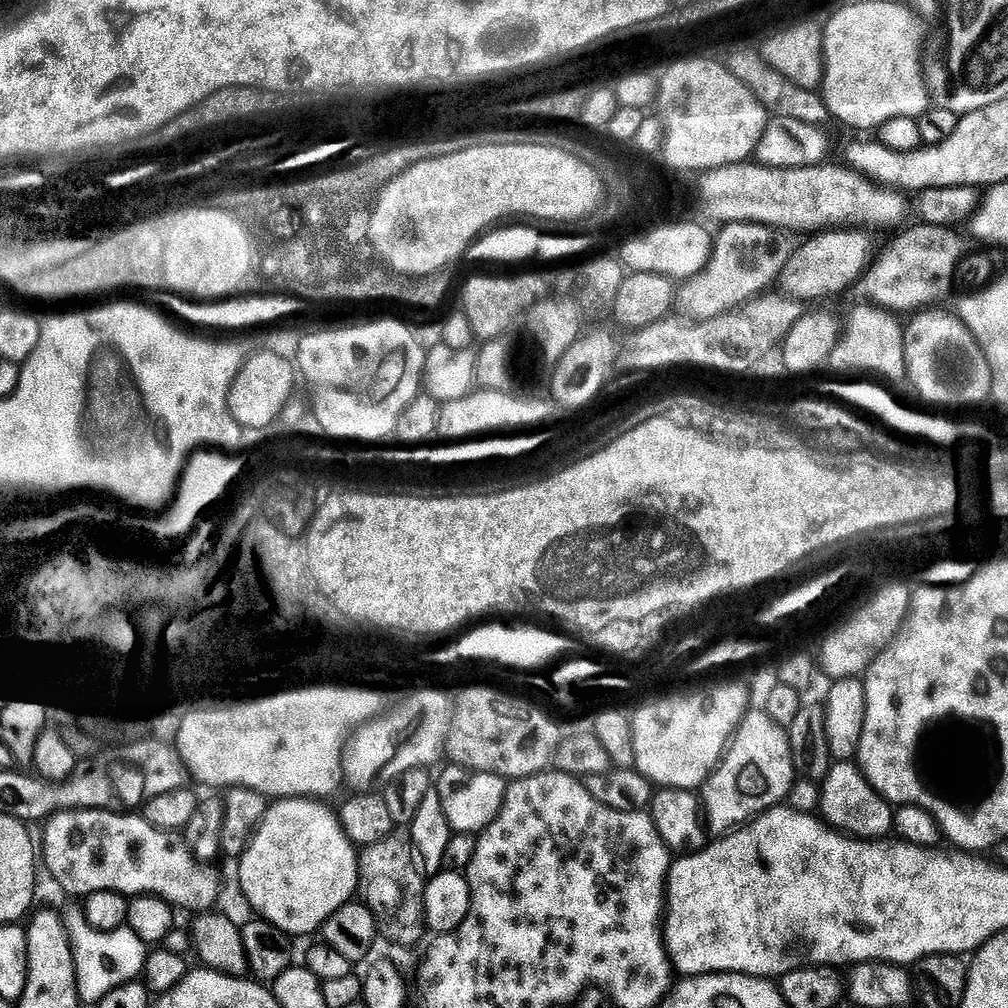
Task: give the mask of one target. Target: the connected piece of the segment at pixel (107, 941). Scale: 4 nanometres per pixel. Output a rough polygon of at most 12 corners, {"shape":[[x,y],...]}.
{"shape":[[79,907],[62,921],[85,1005],[143,973],[131,928],[96,930]]}

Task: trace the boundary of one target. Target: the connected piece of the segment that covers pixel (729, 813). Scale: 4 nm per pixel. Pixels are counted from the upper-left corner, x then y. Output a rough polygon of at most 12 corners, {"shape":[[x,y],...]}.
{"shape":[[749,711],[702,785],[727,834],[783,805],[797,779],[788,728]]}

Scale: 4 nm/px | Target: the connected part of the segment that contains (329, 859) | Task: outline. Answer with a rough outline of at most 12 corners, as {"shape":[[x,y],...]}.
{"shape":[[316,798],[277,799],[240,888],[293,938],[358,892],[357,845]]}

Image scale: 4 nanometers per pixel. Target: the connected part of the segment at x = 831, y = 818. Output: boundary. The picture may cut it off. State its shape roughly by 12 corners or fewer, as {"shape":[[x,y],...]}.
{"shape":[[852,762],[822,781],[819,815],[861,840],[893,831],[894,808]]}

